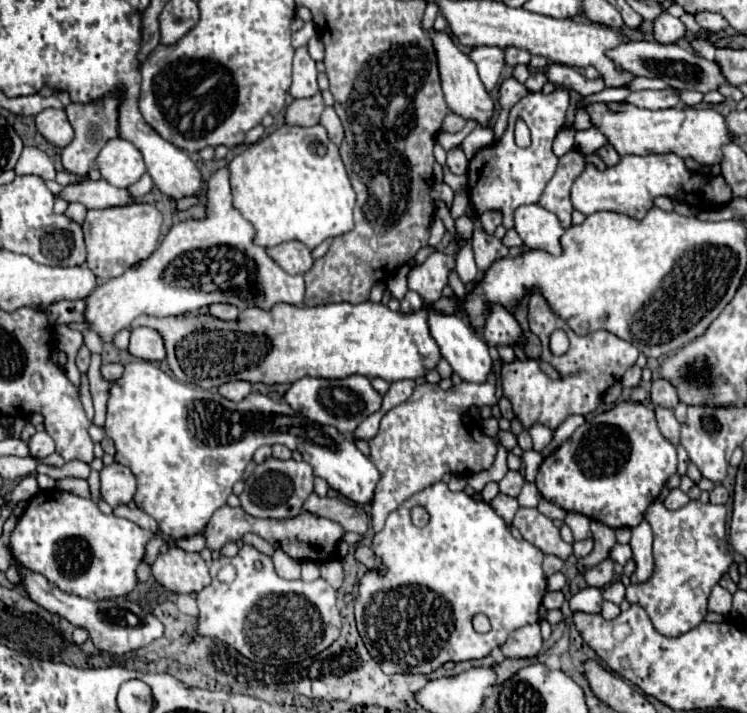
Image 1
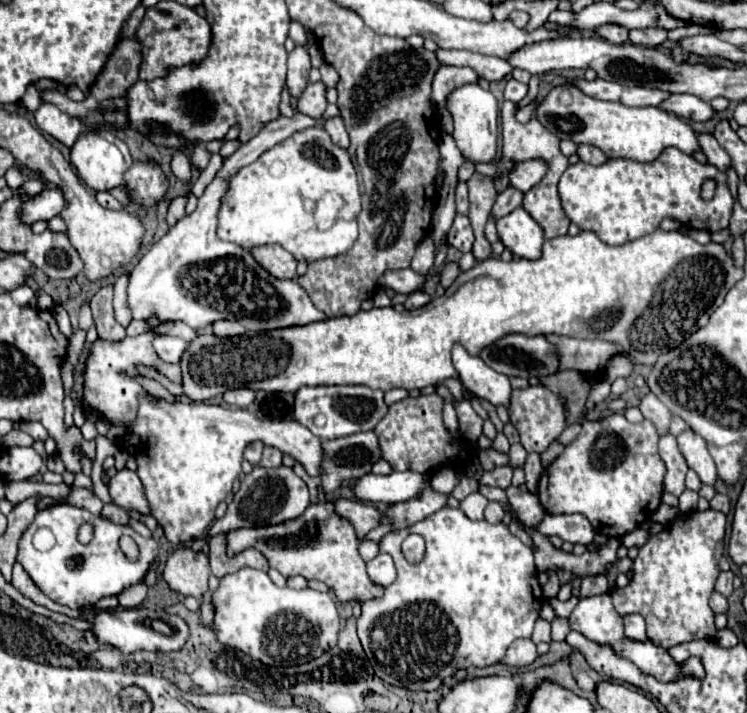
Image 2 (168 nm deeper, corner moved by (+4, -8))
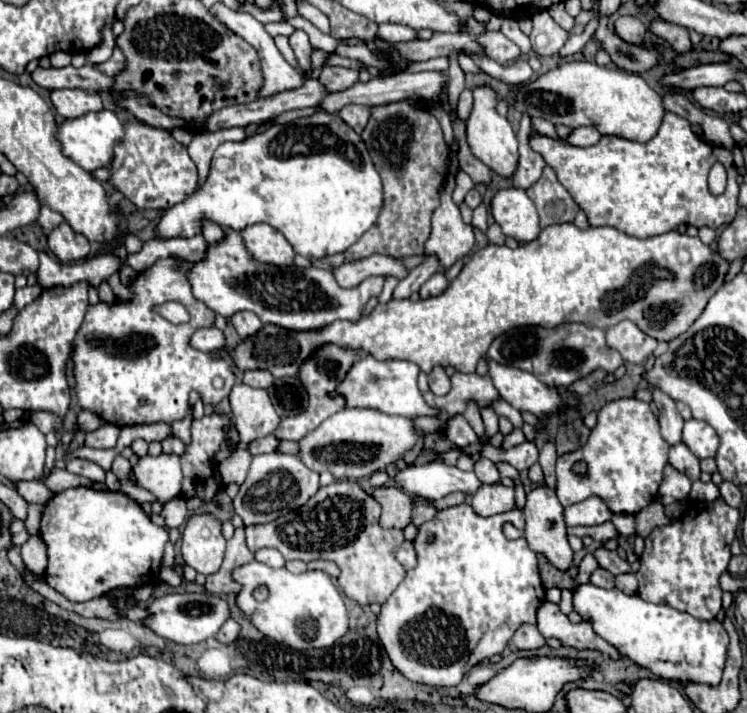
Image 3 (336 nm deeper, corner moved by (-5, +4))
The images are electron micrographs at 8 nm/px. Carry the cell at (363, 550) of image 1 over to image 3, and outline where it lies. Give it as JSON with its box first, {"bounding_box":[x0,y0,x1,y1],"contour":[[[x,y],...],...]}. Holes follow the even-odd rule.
{"bounding_box":[396,542,416,570],"contour":[[[412,542],[400,544],[400,548],[396,550],[396,558],[398,558],[398,562],[400,562],[406,570],[414,568],[414,566],[416,566],[416,552],[414,552]]]}

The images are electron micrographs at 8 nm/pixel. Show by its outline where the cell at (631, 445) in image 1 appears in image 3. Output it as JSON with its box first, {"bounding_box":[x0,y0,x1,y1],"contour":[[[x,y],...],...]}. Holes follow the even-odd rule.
{"bounding_box":[556,398,670,514],"contour":[[[620,398],[614,402],[608,402],[600,412],[598,412],[598,422],[590,432],[588,442],[568,454],[562,454],[556,462],[556,494],[562,506],[570,506],[576,502],[586,500],[588,496],[598,496],[606,502],[608,510],[614,514],[638,514],[642,508],[646,508],[656,496],[658,488],[664,480],[664,468],[668,464],[668,448],[670,444],[662,438],[658,418],[654,416],[650,404],[638,400],[638,398]],[[584,462],[586,464],[586,474],[576,474],[574,464]]]}

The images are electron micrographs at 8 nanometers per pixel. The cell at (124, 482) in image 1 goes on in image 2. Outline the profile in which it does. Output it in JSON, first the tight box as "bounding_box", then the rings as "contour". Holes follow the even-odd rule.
{"bounding_box":[109,468,151,514],"contour":[[[127,468],[117,472],[109,482],[109,492],[117,506],[125,510],[137,510],[141,514],[151,514],[149,500],[145,496],[145,486],[139,480],[137,472]]]}

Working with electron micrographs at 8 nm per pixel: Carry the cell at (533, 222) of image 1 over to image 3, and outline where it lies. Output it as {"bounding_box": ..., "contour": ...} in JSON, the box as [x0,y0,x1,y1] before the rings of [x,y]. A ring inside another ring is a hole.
{"bounding_box":[492,188,540,242],"contour":[[[506,188],[492,198],[492,216],[506,236],[518,242],[532,242],[540,236],[540,218],[526,190]]]}

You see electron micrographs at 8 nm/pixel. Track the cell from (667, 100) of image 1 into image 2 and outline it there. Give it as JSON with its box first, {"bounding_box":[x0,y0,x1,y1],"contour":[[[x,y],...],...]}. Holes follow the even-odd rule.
{"bounding_box":[659,94,715,122],"contour":[[[673,94],[671,100],[667,100],[667,104],[659,104],[659,108],[693,122],[707,122],[715,116],[715,110],[709,102],[691,94]]]}

